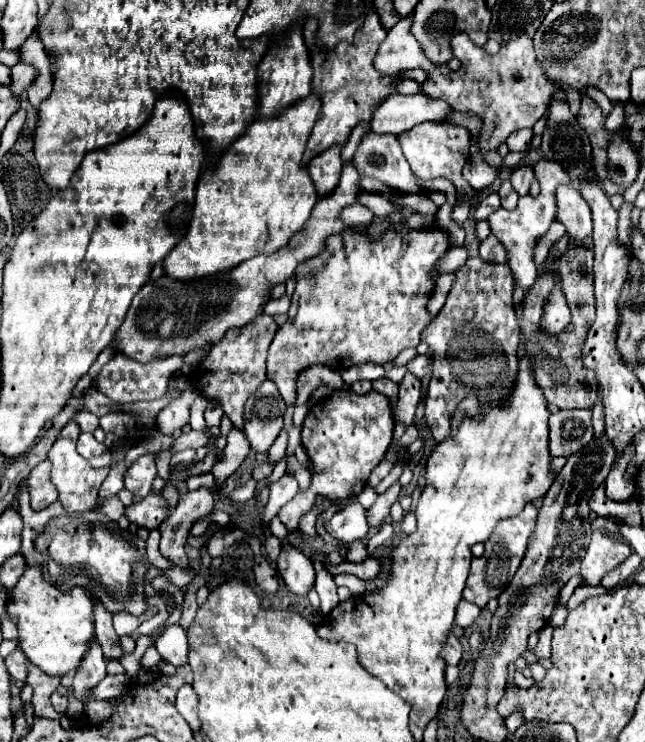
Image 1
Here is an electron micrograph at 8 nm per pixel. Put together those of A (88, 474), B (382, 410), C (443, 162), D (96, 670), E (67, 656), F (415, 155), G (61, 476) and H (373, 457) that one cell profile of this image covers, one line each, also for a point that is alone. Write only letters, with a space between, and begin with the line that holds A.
A G
B H
C F
D
E

